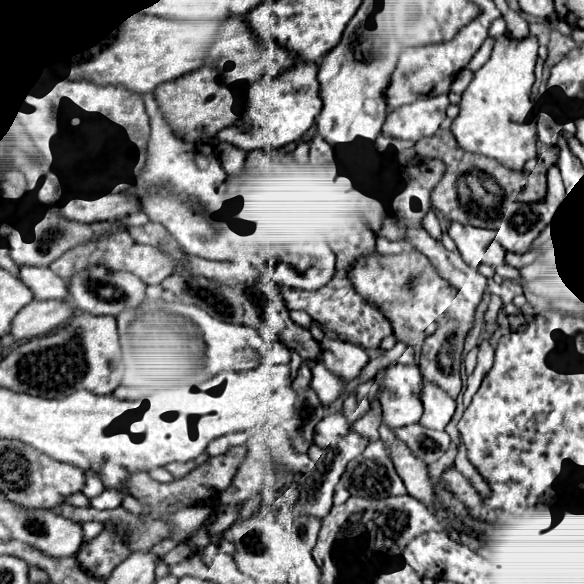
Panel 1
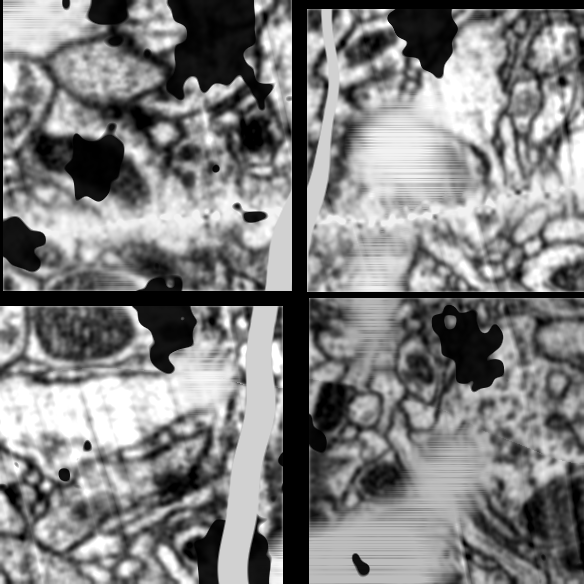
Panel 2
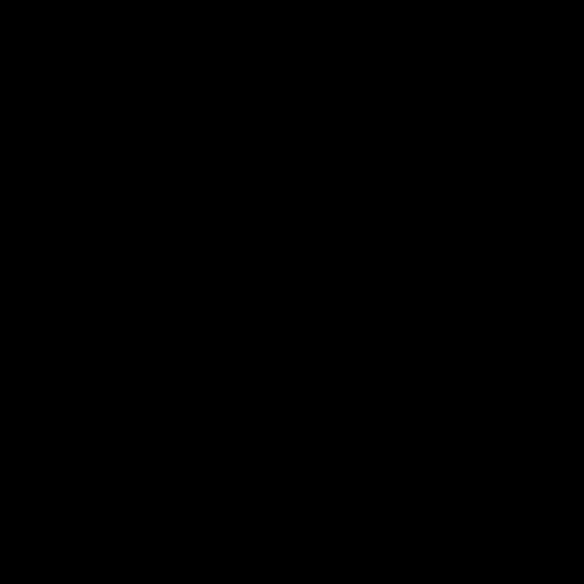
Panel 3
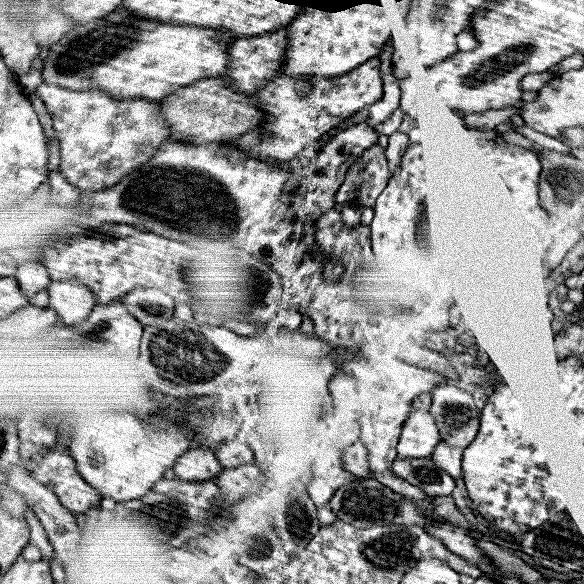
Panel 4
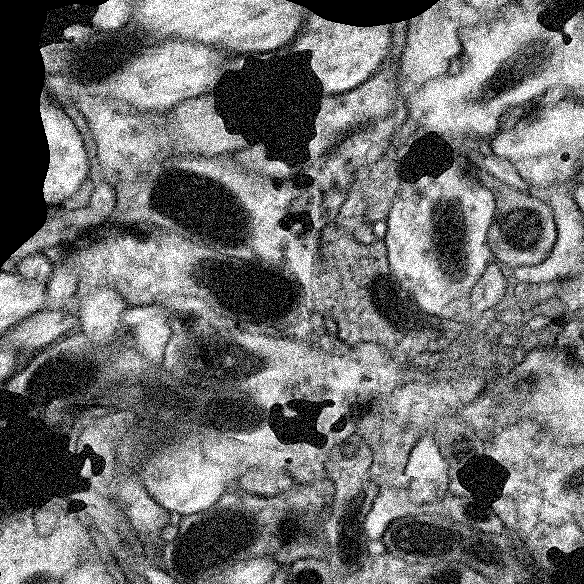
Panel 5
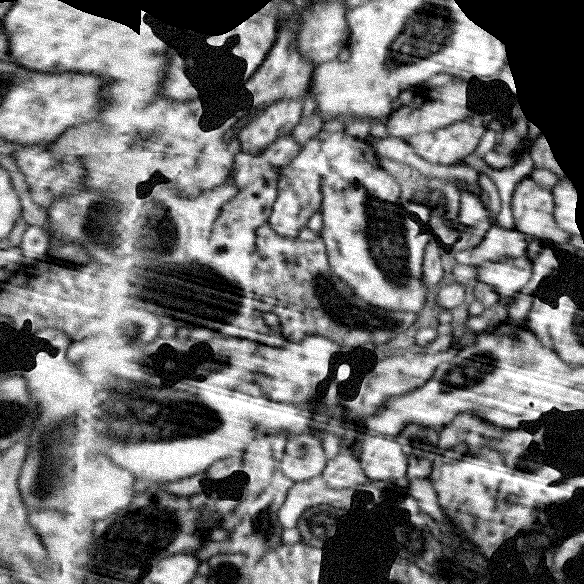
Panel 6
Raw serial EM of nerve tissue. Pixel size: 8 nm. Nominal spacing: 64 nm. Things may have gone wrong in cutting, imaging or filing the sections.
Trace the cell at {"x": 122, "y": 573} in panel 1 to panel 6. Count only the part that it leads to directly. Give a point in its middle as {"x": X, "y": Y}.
{"x": 174, "y": 572}

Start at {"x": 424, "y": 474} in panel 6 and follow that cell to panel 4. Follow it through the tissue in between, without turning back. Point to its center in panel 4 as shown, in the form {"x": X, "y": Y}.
{"x": 457, "y": 416}

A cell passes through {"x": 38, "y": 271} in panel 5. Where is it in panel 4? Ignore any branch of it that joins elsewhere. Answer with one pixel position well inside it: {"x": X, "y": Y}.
{"x": 2, "y": 265}

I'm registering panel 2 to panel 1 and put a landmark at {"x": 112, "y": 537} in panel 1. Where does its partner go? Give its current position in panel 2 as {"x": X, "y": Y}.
{"x": 57, "y": 520}

